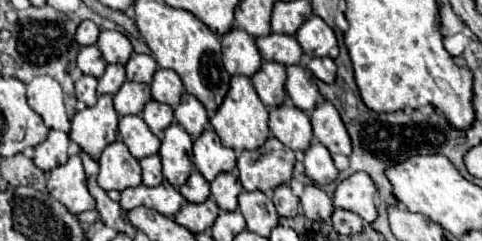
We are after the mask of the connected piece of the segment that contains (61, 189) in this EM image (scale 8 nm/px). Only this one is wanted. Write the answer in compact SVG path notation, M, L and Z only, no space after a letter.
M73 155L65 165L49 171L47 189L73 215L95 209L95 199L87 191L87 179L79 155Z

